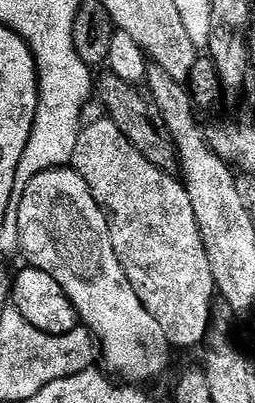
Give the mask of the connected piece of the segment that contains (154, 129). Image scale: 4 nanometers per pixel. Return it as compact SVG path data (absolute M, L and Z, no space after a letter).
M104 74L101 80L99 77L94 92L98 100L100 96L101 106L108 111L105 112L107 119L112 120L114 126L118 126L122 134L126 134L126 138L130 138L130 146L134 146L134 150L138 150L138 154L142 154L146 162L169 174L179 169L180 158L176 153L174 138L170 138L170 130L166 130L166 122L162 122L162 114L151 96L141 91L137 85L124 82L122 78L111 74Z

